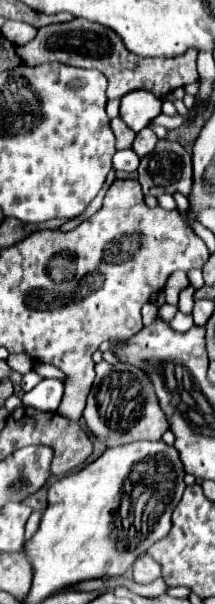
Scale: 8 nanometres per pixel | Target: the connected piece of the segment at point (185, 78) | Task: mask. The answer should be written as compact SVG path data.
M75 18L65 24L51 24L39 28L39 34L33 42L19 46L19 56L27 66L39 66L45 62L61 62L67 66L77 66L77 68L95 68L103 72L109 80L107 86L107 98L121 98L123 94L131 92L131 86L143 86L143 88L133 88L133 90L149 90L157 94L159 98L165 98L169 92L173 92L179 86L197 82L197 48L189 48L185 54L175 56L175 58L143 58L133 52L129 52L123 46L123 40L119 38L117 32L113 32L107 26L87 22L83 18Z

